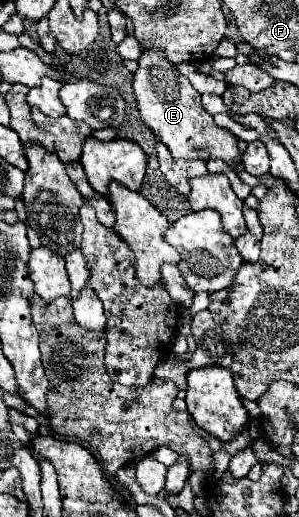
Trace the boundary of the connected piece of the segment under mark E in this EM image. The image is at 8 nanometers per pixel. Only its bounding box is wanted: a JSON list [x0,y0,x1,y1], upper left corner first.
[133,50,239,166]

